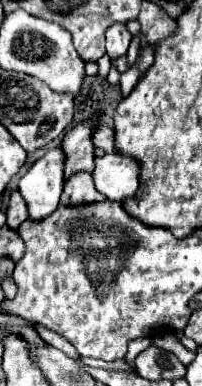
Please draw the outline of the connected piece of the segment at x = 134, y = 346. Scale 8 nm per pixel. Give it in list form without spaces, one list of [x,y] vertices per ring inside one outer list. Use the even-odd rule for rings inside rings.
[[[140,337],[130,341],[128,343],[127,354],[125,356],[127,363],[135,369],[134,361],[136,357],[150,345],[152,345],[151,337]]]

